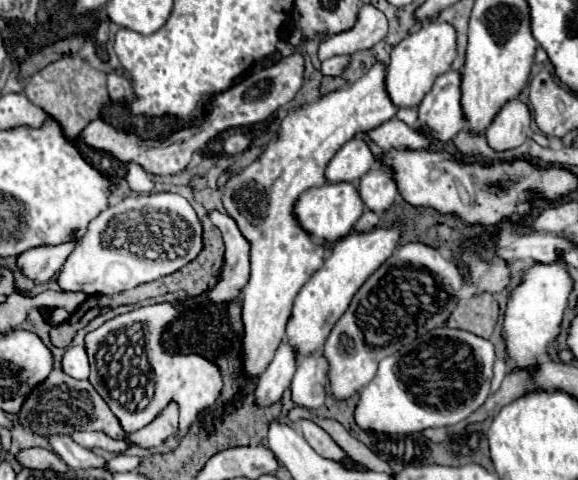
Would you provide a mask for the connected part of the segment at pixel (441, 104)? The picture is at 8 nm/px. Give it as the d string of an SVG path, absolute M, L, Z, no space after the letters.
M449 70L441 74L435 80L431 92L419 104L419 130L441 142L449 142L457 132L465 128L459 100L459 80L461 72Z

